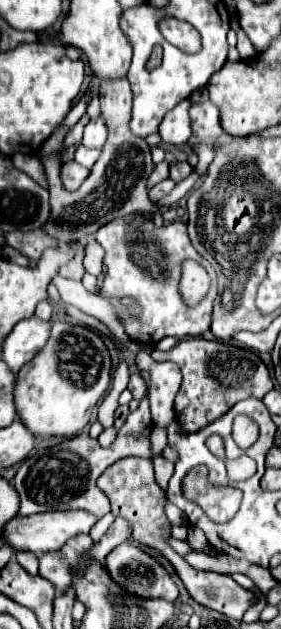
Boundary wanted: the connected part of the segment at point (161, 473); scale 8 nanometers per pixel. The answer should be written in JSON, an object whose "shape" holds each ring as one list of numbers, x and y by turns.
{"shape":[[160,456,160,458,154,458,154,470,156,470,156,482,158,482,158,486,160,486,162,490,166,490,168,480,170,480,170,476,172,476,172,472,174,472,174,464,168,462,168,460,164,460,164,458]]}

